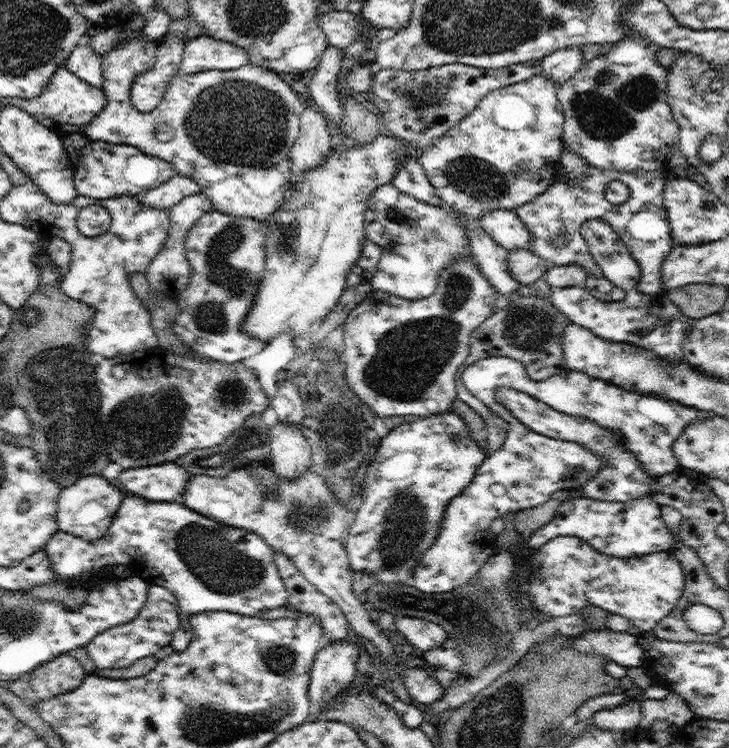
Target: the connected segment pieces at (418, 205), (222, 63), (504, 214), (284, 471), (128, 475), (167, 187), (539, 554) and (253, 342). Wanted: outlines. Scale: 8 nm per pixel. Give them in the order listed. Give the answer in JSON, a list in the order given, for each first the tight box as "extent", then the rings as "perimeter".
[{"extent":[366,182,471,300],"perimeter":[[[392,182],[376,189],[366,201],[367,210],[376,214],[384,232],[390,235],[388,246],[379,258],[378,270],[371,281],[374,291],[387,292],[408,300],[420,300],[434,294],[440,272],[459,256],[471,256],[469,236],[463,223],[450,216],[442,206],[430,206],[398,190]]]},{"extent":[179,34,249,75],"perimeter":[[[204,34],[186,45],[179,72],[188,75],[208,70],[234,71],[248,63],[249,56],[243,48]]]},{"extent":[479,211,530,250],"perimeter":[[[489,211],[479,219],[479,227],[485,230],[500,246],[508,250],[530,248],[530,231],[515,211]]]},{"extent":[269,423,311,480],"perimeter":[[[278,423],[269,426],[273,471],[285,480],[296,480],[309,470],[311,463],[310,444],[304,440],[298,425]]]},{"extent":[118,461,189,502],"perimeter":[[[175,461],[129,468],[118,475],[122,486],[131,494],[160,502],[180,500],[189,478],[189,472]]]},{"extent":[140,174,200,210],"perimeter":[[[176,174],[168,182],[150,189],[145,194],[140,195],[140,197],[142,203],[152,209],[169,210],[178,202],[181,202],[185,196],[198,191],[200,191],[200,187],[198,187],[196,181]]]},{"extent":[527,536,685,632],"perimeter":[[[555,536],[530,555],[531,575],[527,580],[527,592],[533,605],[541,612],[556,619],[579,612],[587,606],[599,606],[605,611],[620,614],[639,631],[650,632],[679,602],[685,587],[685,574],[673,551],[653,552],[626,558],[608,556],[592,548],[576,536]]]},{"extent":[173,209,270,364],"perimeter":[[[212,209],[188,230],[184,250],[192,269],[192,278],[190,286],[176,300],[180,312],[173,322],[173,331],[197,356],[232,364],[258,354],[266,346],[265,342],[243,332],[241,326],[264,276],[265,242],[269,224],[270,221],[236,218]]]}]

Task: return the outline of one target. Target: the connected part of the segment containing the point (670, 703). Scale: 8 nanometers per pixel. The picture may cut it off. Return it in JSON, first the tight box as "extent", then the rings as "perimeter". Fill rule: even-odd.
{"extent":[638,689,695,729],"perimeter":[[[672,689],[667,690],[667,696],[662,700],[642,699],[640,706],[642,706],[642,720],[638,728],[641,729],[650,728],[657,719],[668,720],[682,727],[695,717],[688,703]]]}

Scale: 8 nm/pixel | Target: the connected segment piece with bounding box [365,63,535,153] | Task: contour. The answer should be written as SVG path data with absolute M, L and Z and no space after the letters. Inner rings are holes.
M452 63L407 71L385 68L373 75L373 83L365 98L380 110L382 129L388 129L412 143L419 153L429 149L449 128L466 118L490 91L524 82L535 75L535 68L526 64L511 64L500 68L478 68Z

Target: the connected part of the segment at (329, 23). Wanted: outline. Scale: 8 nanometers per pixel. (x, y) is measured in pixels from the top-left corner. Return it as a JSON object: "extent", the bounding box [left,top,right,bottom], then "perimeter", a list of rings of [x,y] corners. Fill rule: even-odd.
{"extent":[317,11,359,50],"perimeter":[[[333,11],[320,13],[317,16],[327,41],[340,50],[346,50],[359,37],[359,20],[349,11]]]}

